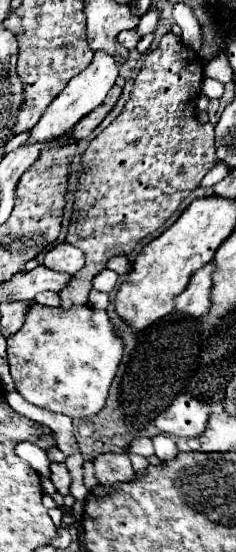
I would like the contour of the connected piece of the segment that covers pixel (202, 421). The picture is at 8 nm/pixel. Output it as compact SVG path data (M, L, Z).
M178 395L170 407L166 407L156 417L156 427L162 433L170 433L174 437L192 437L200 435L210 417L210 403L202 397L194 395Z

